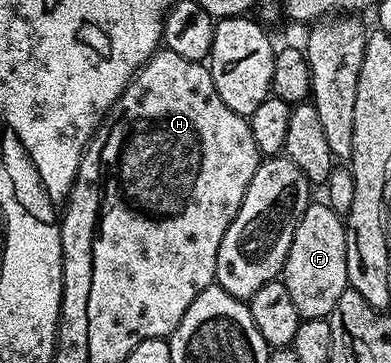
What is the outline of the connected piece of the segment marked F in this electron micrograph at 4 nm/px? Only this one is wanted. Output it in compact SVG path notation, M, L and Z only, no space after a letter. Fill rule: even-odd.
M309 202L294 229L294 241L290 245L288 259L284 262L282 282L290 289L294 305L304 319L323 319L331 316L338 297L349 290L346 273L346 237L344 220L327 202Z

